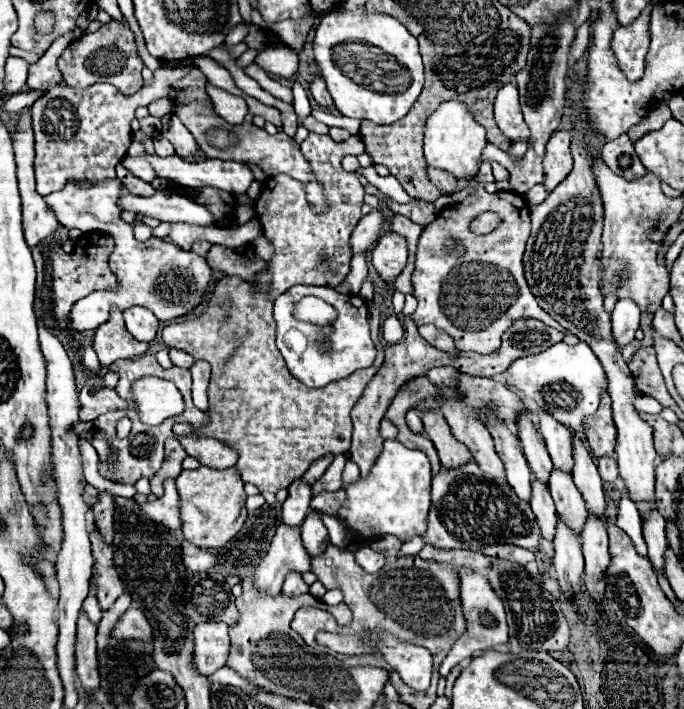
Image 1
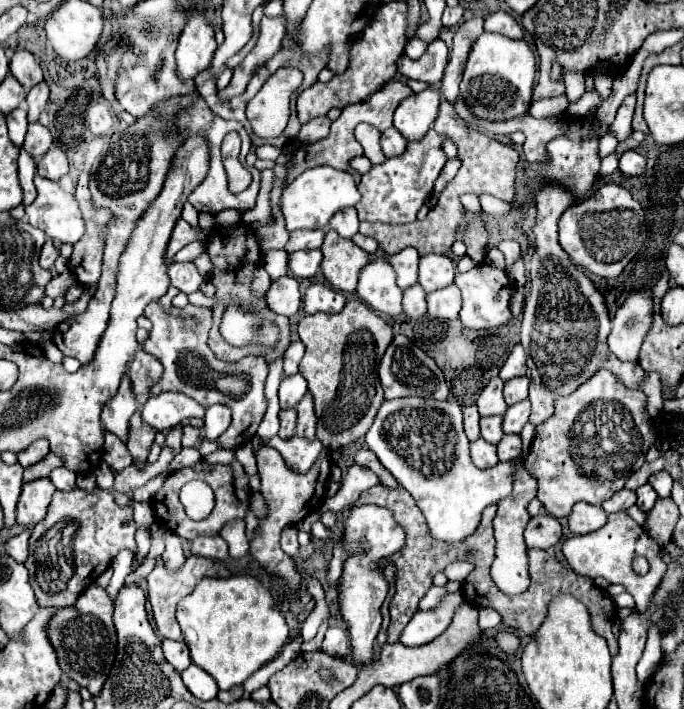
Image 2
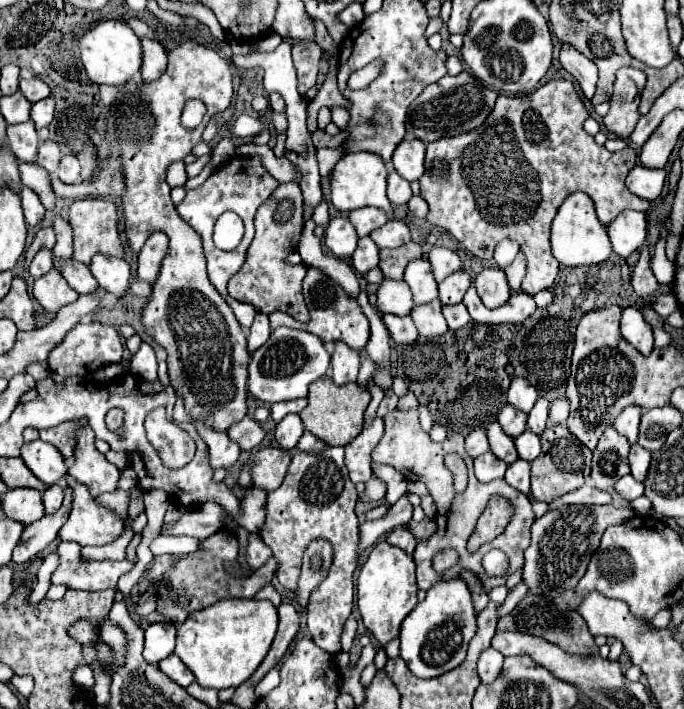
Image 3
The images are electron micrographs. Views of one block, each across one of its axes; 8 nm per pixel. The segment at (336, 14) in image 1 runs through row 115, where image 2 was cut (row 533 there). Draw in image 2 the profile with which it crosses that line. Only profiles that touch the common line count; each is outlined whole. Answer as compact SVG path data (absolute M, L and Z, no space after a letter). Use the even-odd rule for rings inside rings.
M374 504L352 506L348 512L348 518L344 522L342 544L344 544L344 550L348 552L348 558L344 560L344 570L342 570L342 578L340 578L338 608L340 608L342 620L346 622L348 630L350 630L354 660L362 668L374 662L374 640L376 640L376 634L378 634L380 622L382 622L380 606L386 600L388 588L390 588L380 562L404 548L404 536L406 536L406 532L396 522L394 512L388 508L374 506Z

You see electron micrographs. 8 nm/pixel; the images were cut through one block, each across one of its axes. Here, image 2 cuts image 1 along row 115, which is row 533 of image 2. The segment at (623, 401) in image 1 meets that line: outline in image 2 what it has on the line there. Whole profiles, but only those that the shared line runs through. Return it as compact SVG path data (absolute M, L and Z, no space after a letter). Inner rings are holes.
M578 502L568 516L568 528L572 534L588 534L606 524L606 512L598 504Z

